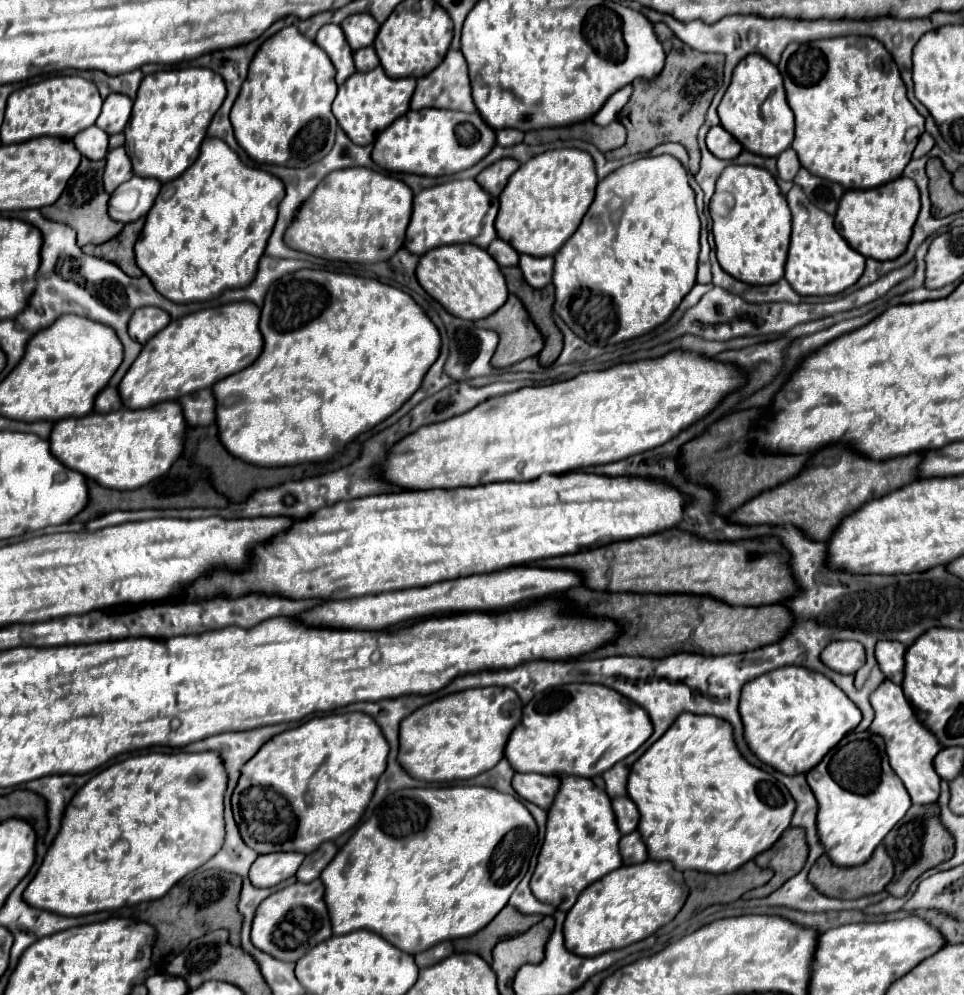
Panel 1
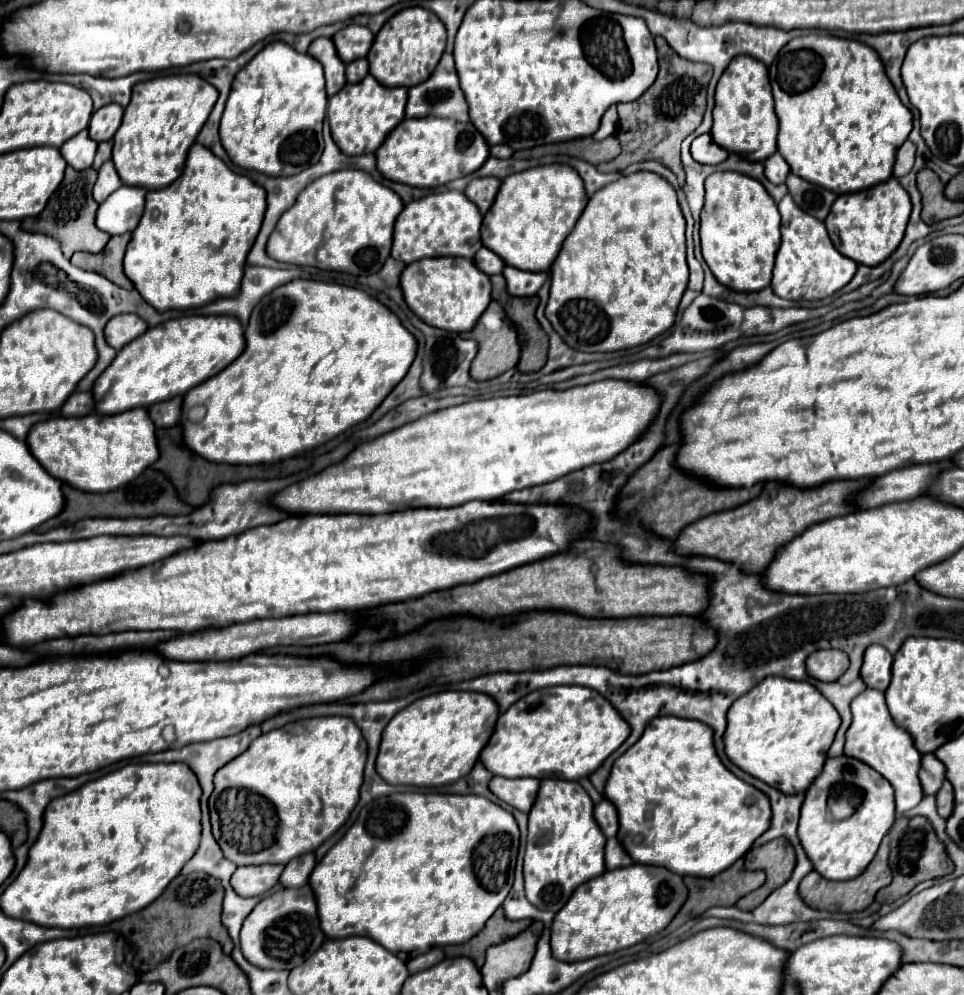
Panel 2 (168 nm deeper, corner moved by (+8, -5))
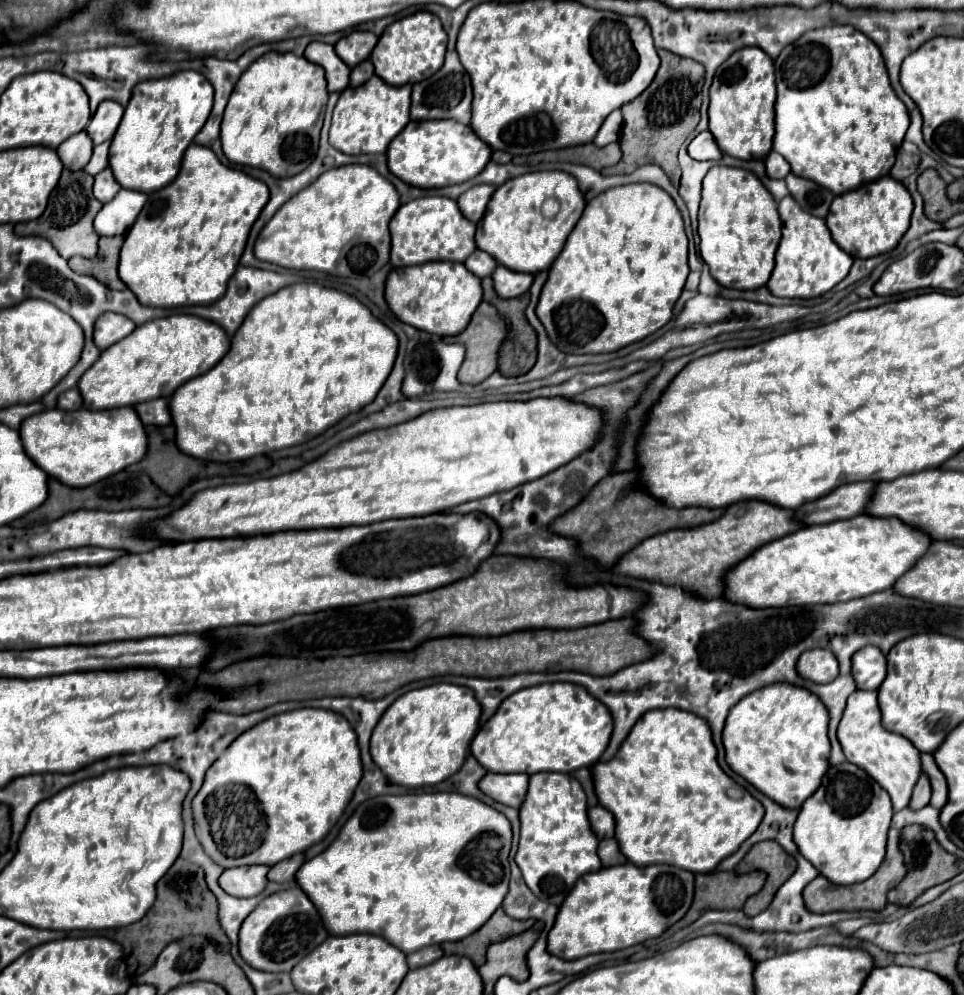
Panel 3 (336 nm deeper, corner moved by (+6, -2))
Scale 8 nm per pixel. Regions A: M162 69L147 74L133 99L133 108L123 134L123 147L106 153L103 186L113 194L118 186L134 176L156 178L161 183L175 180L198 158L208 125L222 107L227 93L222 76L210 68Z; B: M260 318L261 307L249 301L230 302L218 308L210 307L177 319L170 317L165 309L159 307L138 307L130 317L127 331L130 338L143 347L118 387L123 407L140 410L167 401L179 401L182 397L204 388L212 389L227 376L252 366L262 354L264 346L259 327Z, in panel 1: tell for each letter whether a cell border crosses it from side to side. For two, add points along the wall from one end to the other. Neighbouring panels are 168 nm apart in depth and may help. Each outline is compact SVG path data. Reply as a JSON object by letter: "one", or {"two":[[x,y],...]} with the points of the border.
{"A":{"two":[[123,146],[129,158],[131,170],[135,175]]},"B":{"two":[[173,319],[157,332],[142,344]]}}

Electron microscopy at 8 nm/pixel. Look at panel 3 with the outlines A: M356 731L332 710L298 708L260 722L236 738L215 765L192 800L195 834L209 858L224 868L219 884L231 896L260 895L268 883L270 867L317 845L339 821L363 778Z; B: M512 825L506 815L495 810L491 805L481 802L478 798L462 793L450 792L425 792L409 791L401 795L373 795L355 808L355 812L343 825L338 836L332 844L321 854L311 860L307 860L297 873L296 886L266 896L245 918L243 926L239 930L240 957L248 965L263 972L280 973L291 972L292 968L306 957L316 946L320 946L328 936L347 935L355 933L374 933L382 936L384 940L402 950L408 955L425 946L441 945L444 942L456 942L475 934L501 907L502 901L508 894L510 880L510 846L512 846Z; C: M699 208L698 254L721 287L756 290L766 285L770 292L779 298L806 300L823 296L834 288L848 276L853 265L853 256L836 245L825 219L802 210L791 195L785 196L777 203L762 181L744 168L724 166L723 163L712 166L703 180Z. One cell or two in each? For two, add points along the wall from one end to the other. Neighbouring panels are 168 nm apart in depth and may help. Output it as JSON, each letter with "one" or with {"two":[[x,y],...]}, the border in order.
{"A":{"two":[[270,866],[246,864],[224,869]]},"B":{"two":[[297,885],[310,899],[322,918],[323,925],[330,933]]},"C":{"two":[[777,203],[776,208],[781,222],[781,236],[774,255],[775,262],[765,284]]}}

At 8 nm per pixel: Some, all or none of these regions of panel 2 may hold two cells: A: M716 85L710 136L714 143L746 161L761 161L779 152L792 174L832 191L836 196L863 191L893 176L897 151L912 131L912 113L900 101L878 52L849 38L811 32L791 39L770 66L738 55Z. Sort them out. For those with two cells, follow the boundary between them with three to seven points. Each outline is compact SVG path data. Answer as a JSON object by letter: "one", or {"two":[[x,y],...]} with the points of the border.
{"A":{"two":[[767,66],[773,109],[778,123],[776,134],[777,151]]}}

